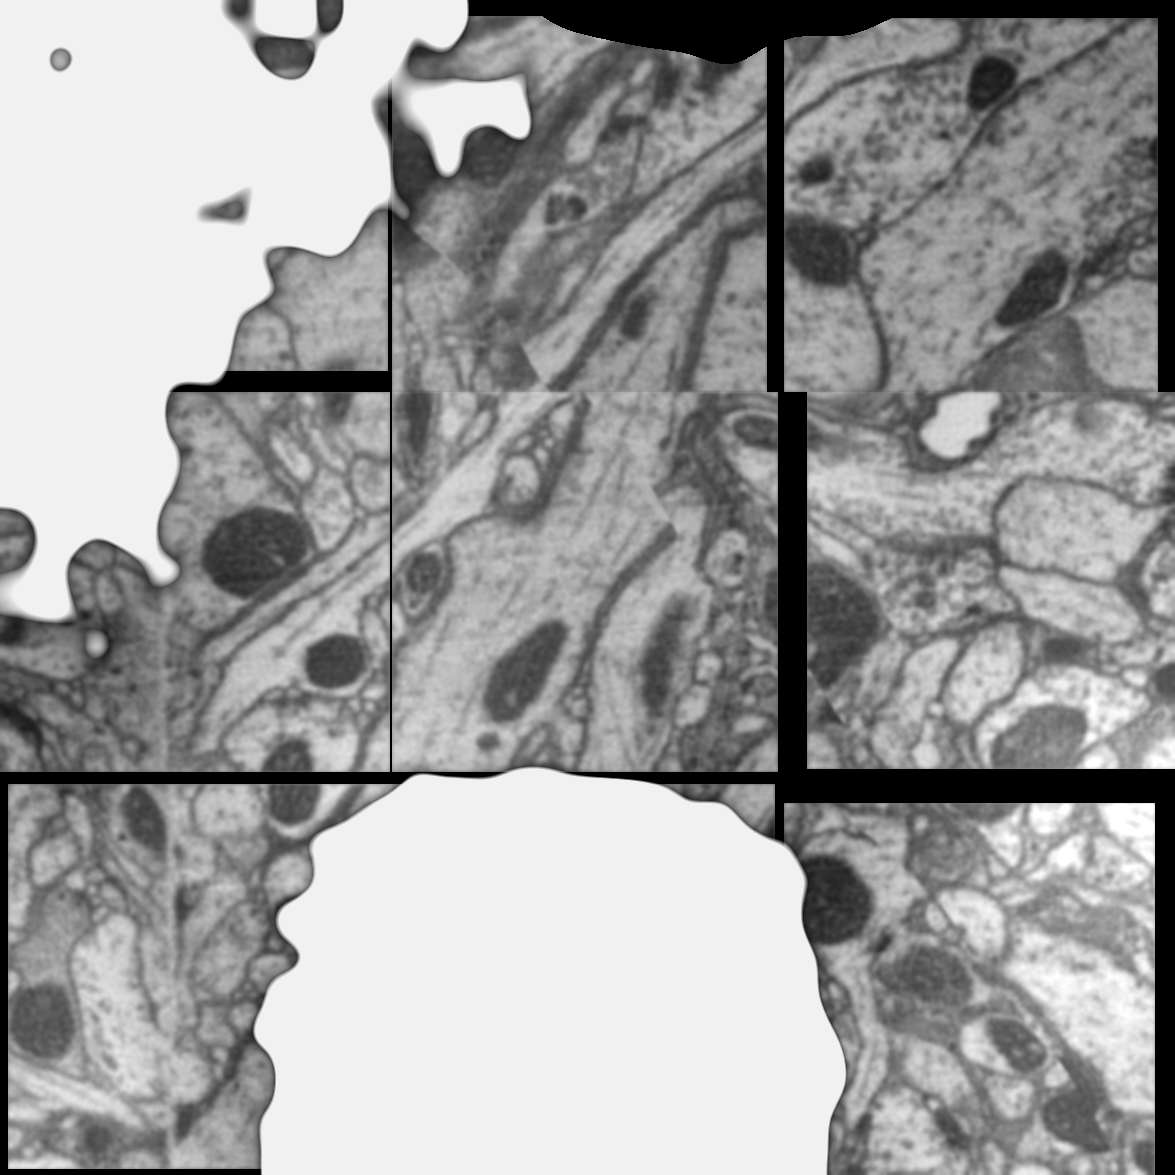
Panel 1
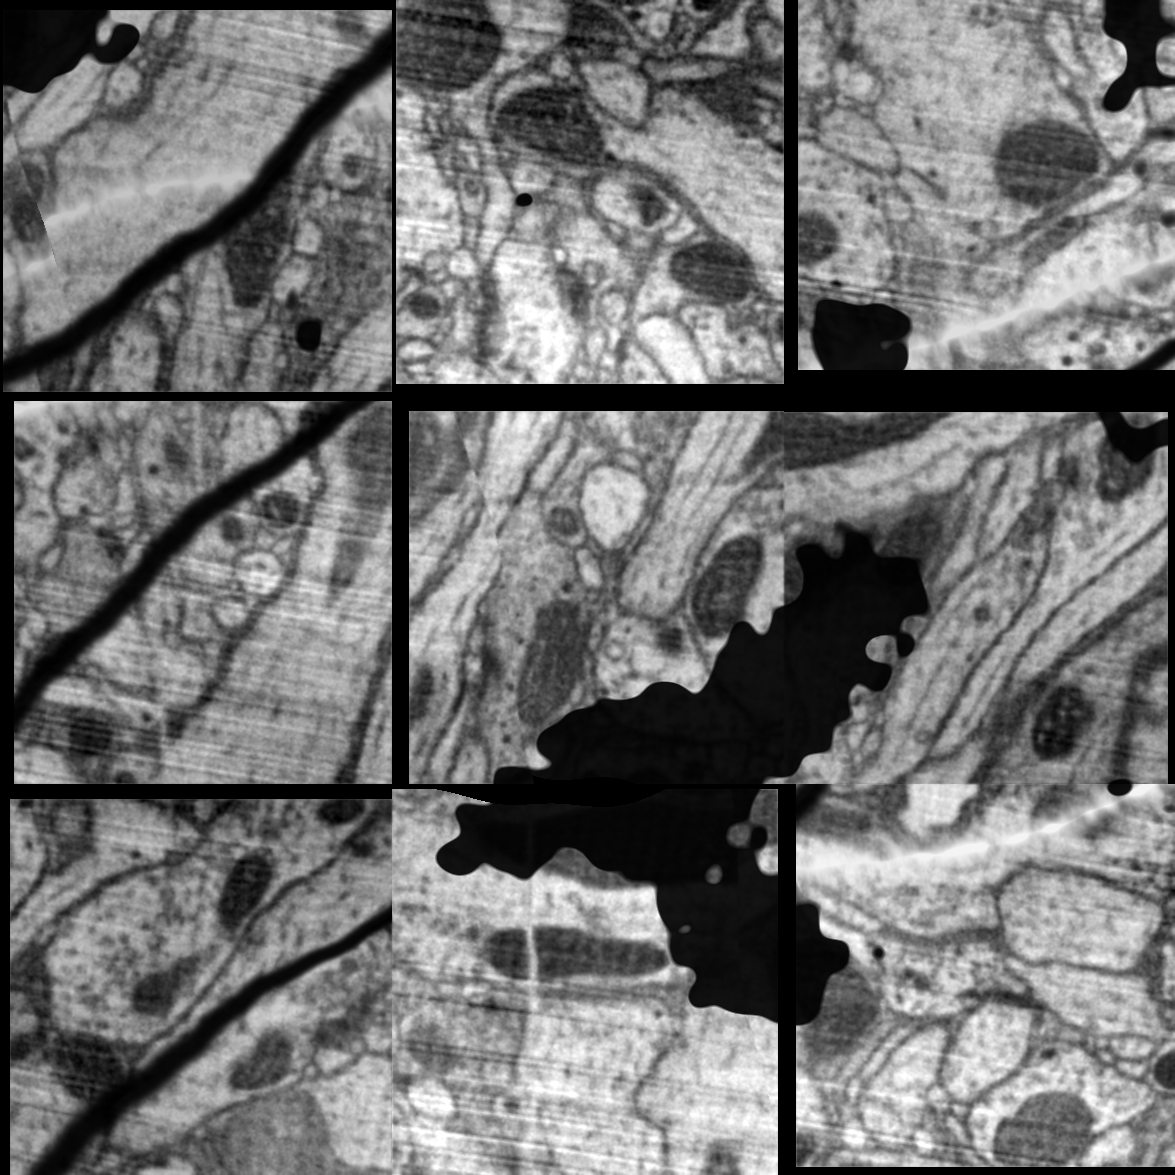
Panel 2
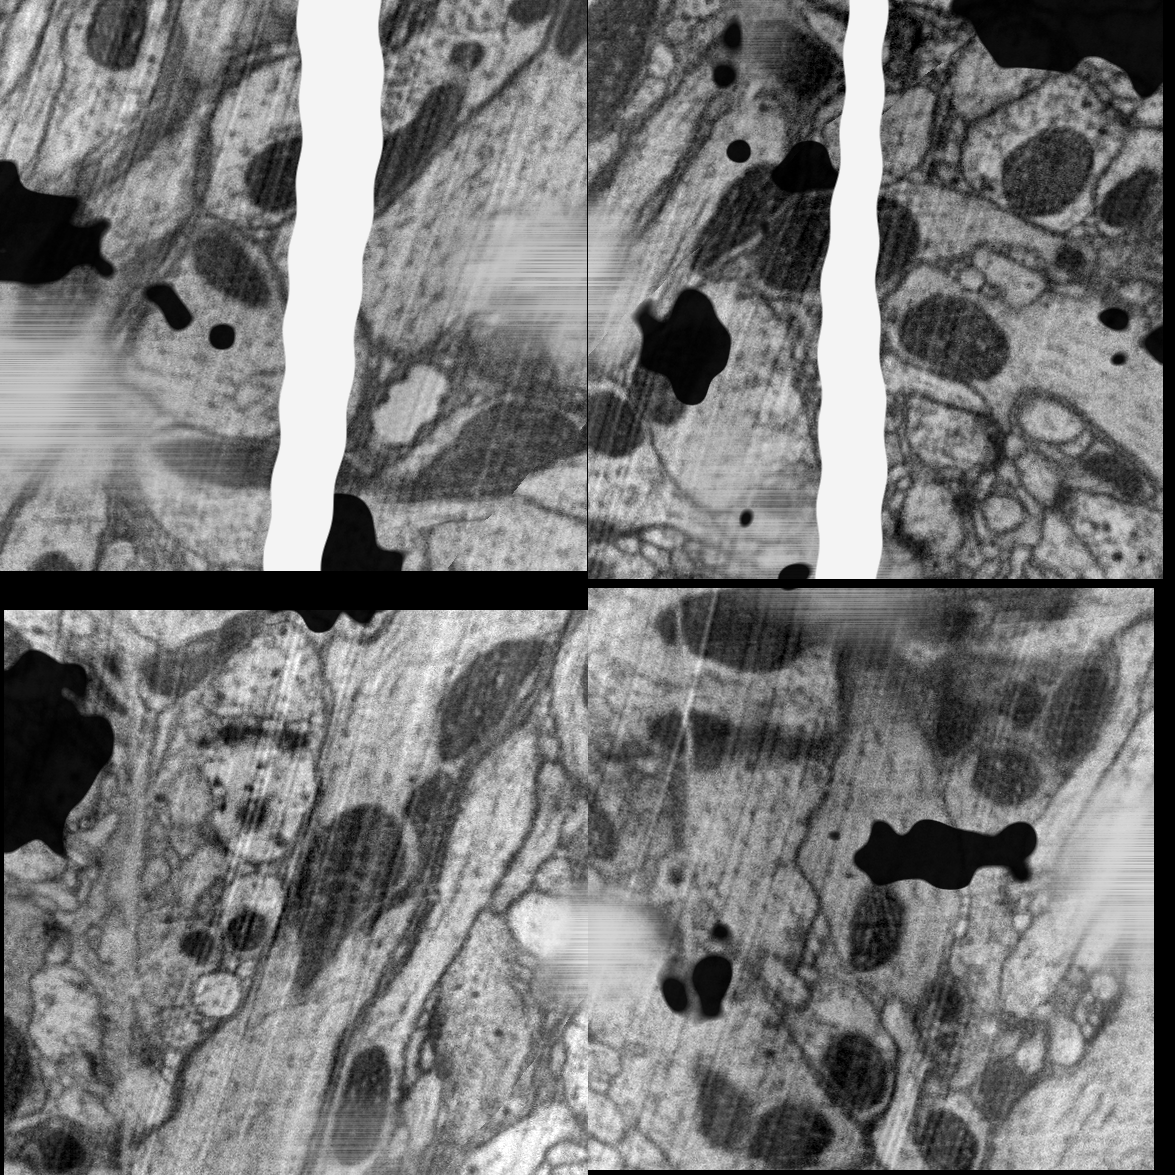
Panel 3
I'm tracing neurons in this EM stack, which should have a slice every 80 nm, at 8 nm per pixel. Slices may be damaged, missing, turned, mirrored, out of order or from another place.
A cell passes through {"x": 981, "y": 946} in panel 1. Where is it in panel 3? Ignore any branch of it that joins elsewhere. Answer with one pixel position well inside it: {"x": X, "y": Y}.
{"x": 1017, "y": 286}

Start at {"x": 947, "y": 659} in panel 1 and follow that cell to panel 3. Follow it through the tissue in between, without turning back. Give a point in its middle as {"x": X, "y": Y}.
{"x": 899, "y": 137}

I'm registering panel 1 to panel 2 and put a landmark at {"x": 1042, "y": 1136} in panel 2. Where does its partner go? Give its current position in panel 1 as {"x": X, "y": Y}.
{"x": 1039, "y": 747}

